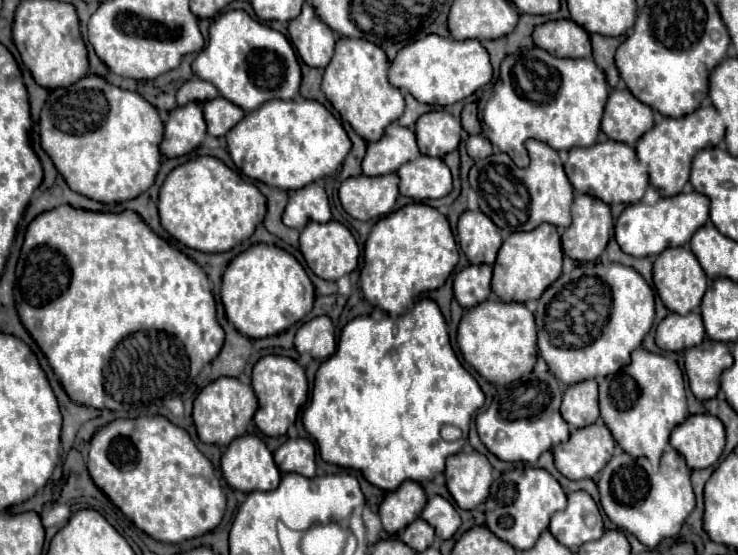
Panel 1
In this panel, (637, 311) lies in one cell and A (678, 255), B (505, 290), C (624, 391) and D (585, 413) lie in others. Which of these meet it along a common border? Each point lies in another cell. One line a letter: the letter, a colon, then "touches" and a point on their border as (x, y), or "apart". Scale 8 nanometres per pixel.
A: touches (654, 289)
B: touches (548, 286)
C: touches (630, 355)
D: touches (580, 382)

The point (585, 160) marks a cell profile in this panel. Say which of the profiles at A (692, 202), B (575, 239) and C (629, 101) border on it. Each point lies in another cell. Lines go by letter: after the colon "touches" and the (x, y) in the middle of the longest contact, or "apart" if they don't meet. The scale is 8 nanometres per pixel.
A: touches (633, 203)
B: touches (594, 197)
C: touches (619, 142)

